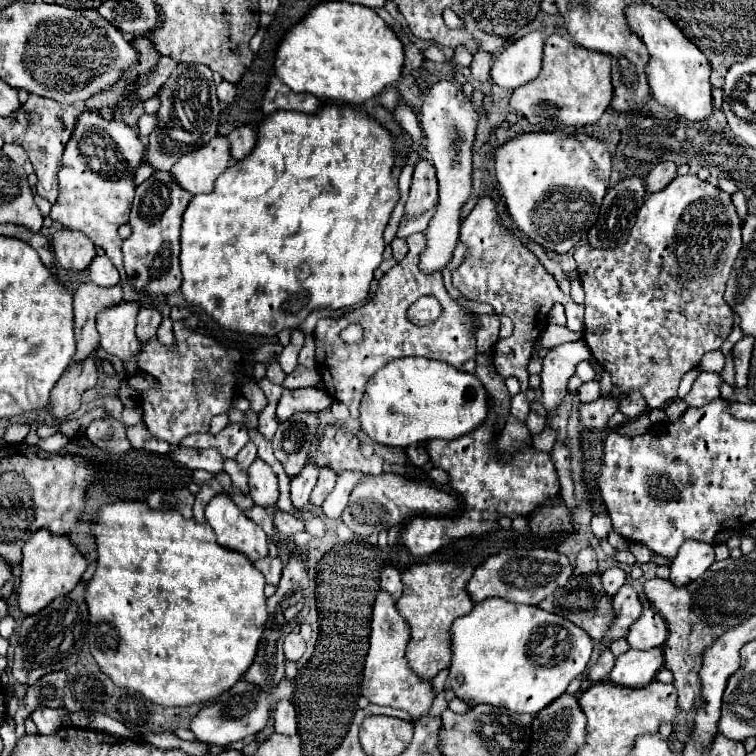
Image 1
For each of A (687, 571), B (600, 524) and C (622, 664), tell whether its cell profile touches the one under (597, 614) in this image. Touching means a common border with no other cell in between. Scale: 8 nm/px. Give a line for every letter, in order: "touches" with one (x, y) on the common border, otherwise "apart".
A: apart
B: apart
C: apart

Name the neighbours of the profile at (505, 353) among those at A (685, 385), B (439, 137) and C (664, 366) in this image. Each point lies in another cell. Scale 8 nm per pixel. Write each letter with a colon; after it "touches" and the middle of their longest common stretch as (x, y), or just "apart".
A: apart
B: touches (459, 230)
C: touches (583, 316)

